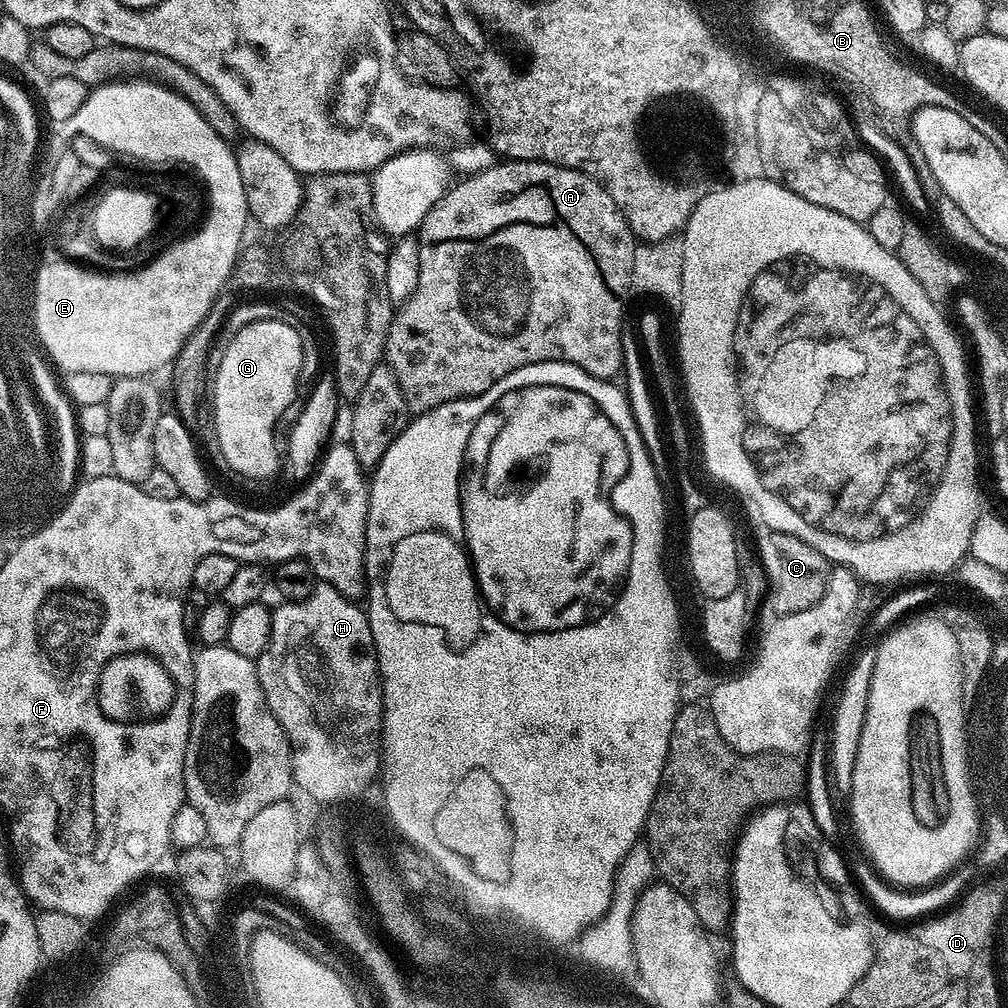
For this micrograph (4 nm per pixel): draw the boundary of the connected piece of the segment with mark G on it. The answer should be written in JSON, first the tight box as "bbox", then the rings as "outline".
{"bbox":[210,321,303,480],"outline":[[[256,321],[239,330],[226,346],[222,364],[210,388],[210,420],[216,430],[220,456],[240,476],[248,480],[268,480],[282,468],[282,456],[276,453],[276,419],[287,413],[287,406],[298,396],[299,371],[303,348],[300,329],[284,321]]]}

